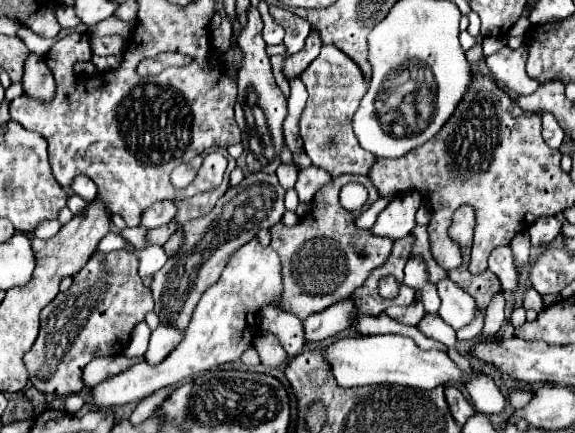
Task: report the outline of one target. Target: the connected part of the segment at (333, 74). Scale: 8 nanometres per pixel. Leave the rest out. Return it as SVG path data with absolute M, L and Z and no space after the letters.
M323 45L319 57L301 73L301 79L307 87L309 99L299 119L299 131L305 145L305 153L309 155L313 165L327 169L333 177L341 173L367 175L375 155L359 145L351 129L355 109L367 91L367 83L359 67L341 51L337 51L337 47Z

